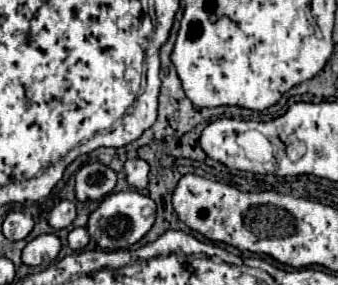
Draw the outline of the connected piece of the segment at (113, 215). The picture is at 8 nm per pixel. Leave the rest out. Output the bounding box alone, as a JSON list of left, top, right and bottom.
[87,191,155,249]

